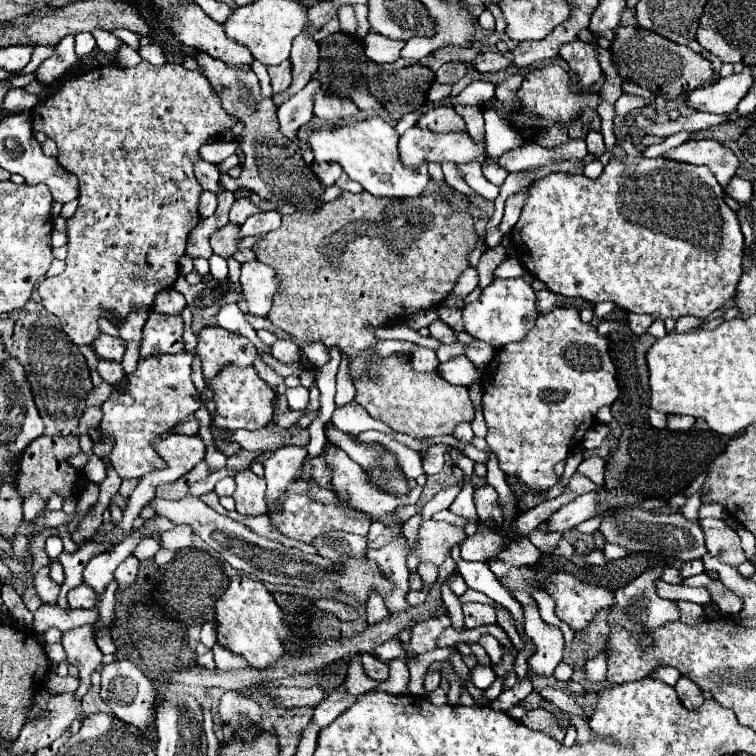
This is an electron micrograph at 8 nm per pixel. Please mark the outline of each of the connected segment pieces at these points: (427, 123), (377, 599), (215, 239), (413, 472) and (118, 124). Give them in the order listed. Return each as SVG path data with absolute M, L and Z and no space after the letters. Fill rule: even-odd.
M439 107L423 115L417 123L431 131L465 131L465 127L453 127L453 107Z
M372 591L369 595L369 600L366 606L366 618L368 625L374 625L389 615L390 612L385 607L383 599L375 591Z
M227 223L225 227L221 227L217 233L211 235L211 247L213 253L221 255L223 259L233 257L233 253L239 251L239 241L241 241L241 225L237 223Z
M365 431L365 433L361 433L361 435L357 437L357 441L361 441L361 443L373 443L373 441L379 441L379 443L383 443L387 449L391 449L393 453L397 453L397 459L399 459L399 463L401 463L403 473L407 479L417 479L419 475L425 475L425 473L423 473L422 462L421 459L419 459L418 452L405 445L401 445L399 441L391 439L389 435L377 433L377 431Z
M141 61L137 67L131 67L131 69L121 69L117 65L109 65L109 67L97 67L89 73L73 77L73 79L65 79L53 95L43 99L31 111L31 119L33 119L35 131L43 131L47 137L51 137L57 143L59 165L79 179L79 207L77 207L75 215L67 219L67 237L69 237L69 243L67 243L69 253L65 259L67 267L61 275L41 281L37 291L41 295L43 307L49 313L57 315L63 331L71 337L71 341L75 345L91 345L93 339L99 337L99 333L101 333L99 325L97 325L97 319L101 317L101 309L113 311L119 317L127 317L127 313L135 307L151 307L155 295L159 291L171 287L175 283L175 279L179 277L179 259L185 255L189 231L199 223L197 203L199 203L199 197L203 193L203 187L199 185L199 181L193 175L193 163L199 159L199 147L209 137L221 137L221 133L225 129L231 129L237 123L237 117L223 109L221 99L217 97L213 87L207 85L207 77L203 77L203 73L189 71L183 65L173 65L173 63L165 63L165 65L155 67L147 61Z

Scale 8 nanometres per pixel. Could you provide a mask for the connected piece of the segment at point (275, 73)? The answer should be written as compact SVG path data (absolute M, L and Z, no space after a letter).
M283 61L279 65L275 65L273 69L269 69L269 77L271 77L271 87L273 87L273 95L287 89L291 85L291 61Z

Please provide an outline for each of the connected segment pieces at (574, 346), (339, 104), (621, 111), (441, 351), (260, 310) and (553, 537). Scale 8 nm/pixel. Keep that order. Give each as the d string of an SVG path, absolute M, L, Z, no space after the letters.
M555 307L549 313L541 313L535 327L519 343L511 343L495 353L495 359L483 369L481 389L483 415L489 429L485 439L499 457L499 467L507 475L519 475L529 487L551 489L559 479L553 473L553 465L563 461L567 453L583 441L585 433L595 423L597 409L617 399L619 387L609 355L609 337L599 335L597 327L585 323L577 307Z
M321 85L319 97L315 97L315 115L319 119L337 123L337 121L349 121L359 113L359 107L353 101L343 101L339 97L331 97L327 93L327 85Z
M623 93L623 95L619 97L617 105L615 105L615 113L617 113L619 117L625 117L625 115L633 113L635 109L639 109L641 103L643 103L643 99L639 99L639 97L635 97L635 95L629 95L629 93Z
M443 343L443 345L439 345L439 349L435 353L437 353L437 359L441 363L445 363L445 361L457 357L457 355L463 355L463 343L451 343L451 345Z
M251 261L241 267L241 285L249 311L265 317L271 311L271 299L279 291L277 273L259 261Z
M533 530L528 535L530 541L541 551L542 555L550 555L555 545L563 537L563 533L552 532L542 533L539 530Z

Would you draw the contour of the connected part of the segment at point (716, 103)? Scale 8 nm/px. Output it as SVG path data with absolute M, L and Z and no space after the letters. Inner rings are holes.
M745 67L741 73L717 79L709 87L699 87L687 95L687 103L697 111L729 115L737 109L739 101L753 87L753 67Z

